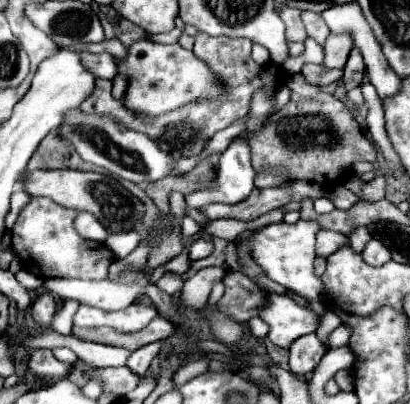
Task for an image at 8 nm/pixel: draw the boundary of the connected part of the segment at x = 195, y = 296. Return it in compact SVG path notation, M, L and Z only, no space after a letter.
M209 266L196 272L186 281L178 303L182 307L192 307L192 309L200 309L208 303L208 295L214 287L216 281L222 281L222 277L226 275L226 271L221 267Z

